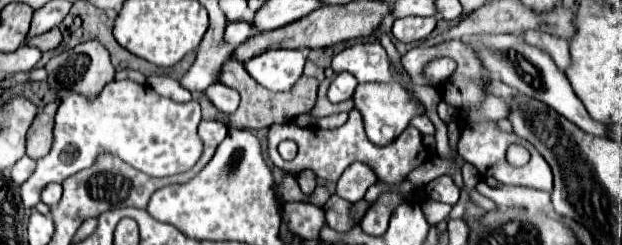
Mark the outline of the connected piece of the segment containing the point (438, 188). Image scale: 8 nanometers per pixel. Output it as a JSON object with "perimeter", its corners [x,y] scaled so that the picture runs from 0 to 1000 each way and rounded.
{"perimeter":[[[707,718],[685,751],[685,792],[701,824],[717,824],[730,841],[740,808],[740,767],[730,751],[723,718]]]}

